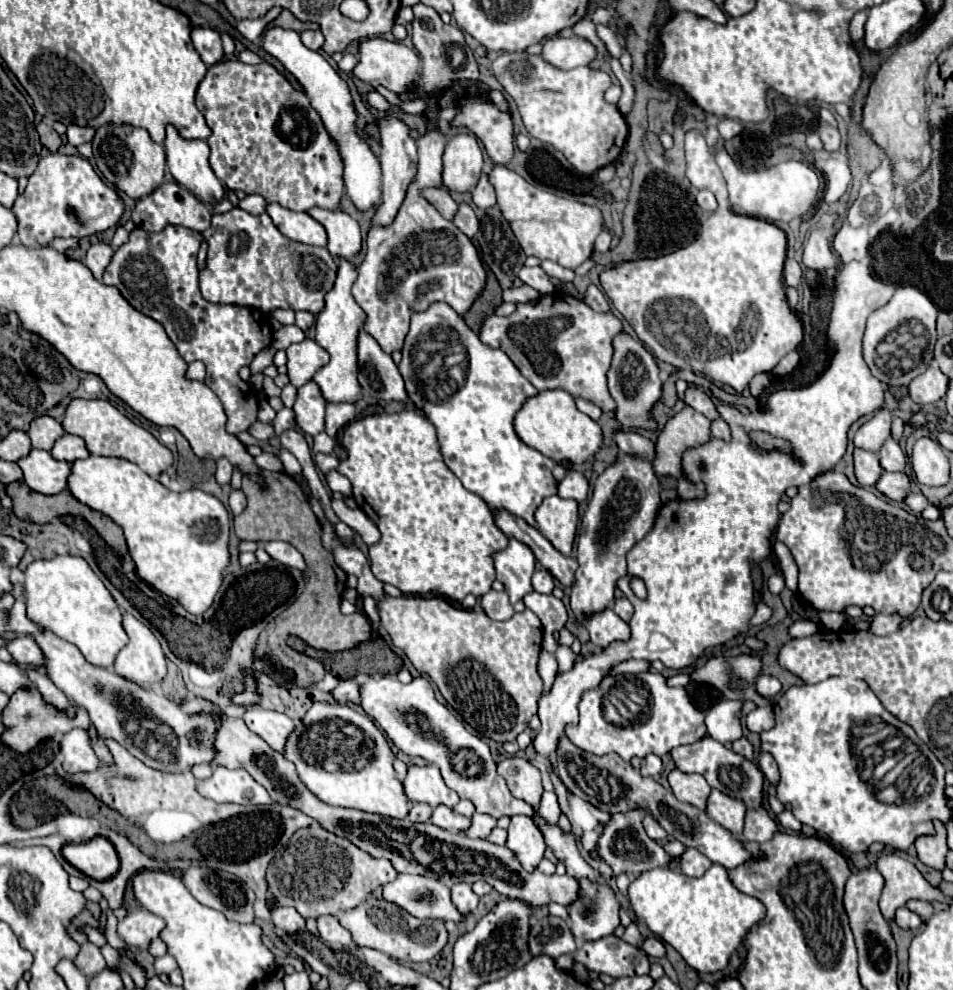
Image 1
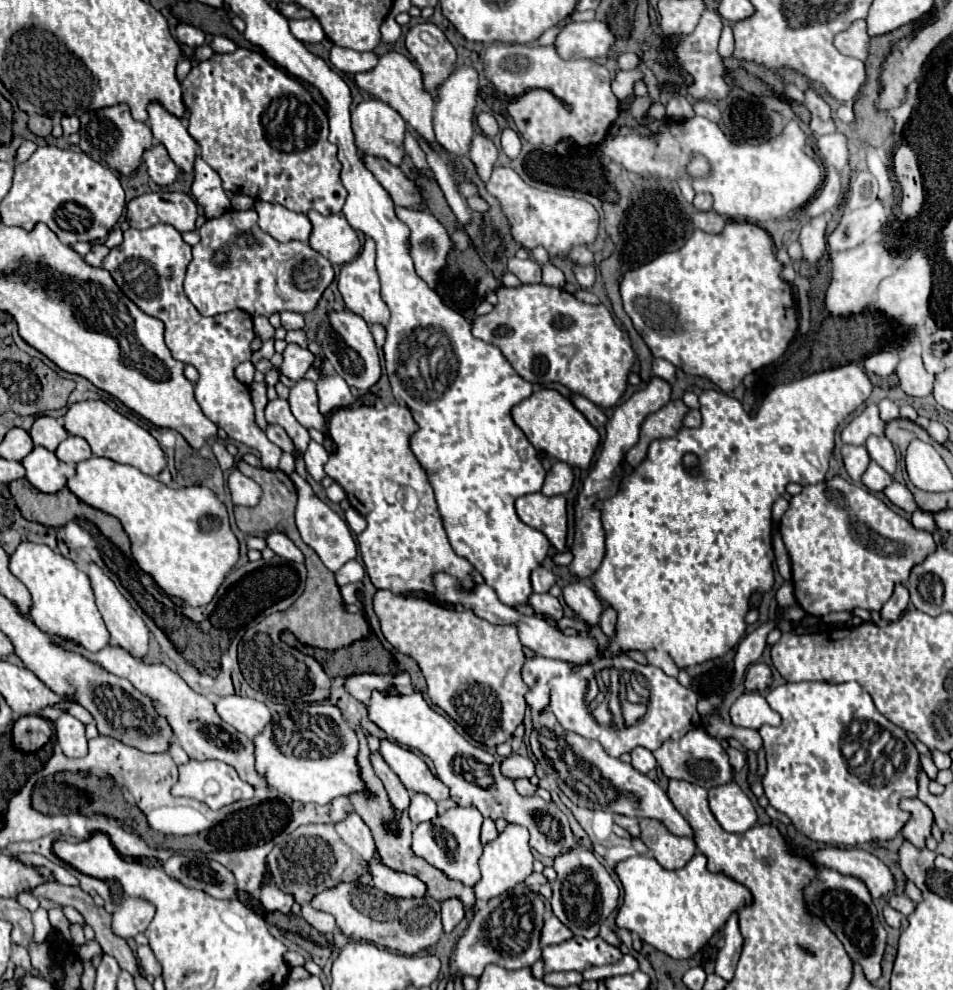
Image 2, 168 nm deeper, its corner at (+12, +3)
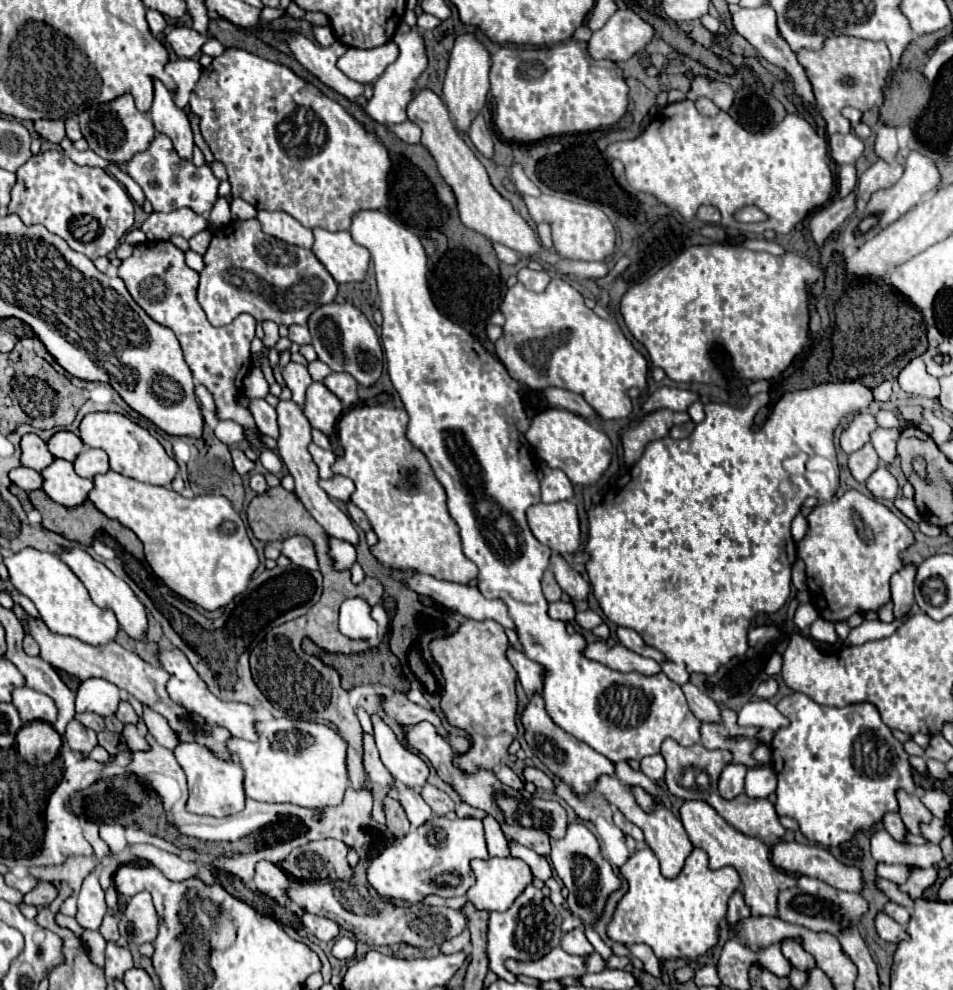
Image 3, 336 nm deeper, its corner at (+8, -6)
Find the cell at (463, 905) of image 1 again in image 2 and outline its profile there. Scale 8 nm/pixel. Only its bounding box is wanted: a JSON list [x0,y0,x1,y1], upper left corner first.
[442,901,464,933]

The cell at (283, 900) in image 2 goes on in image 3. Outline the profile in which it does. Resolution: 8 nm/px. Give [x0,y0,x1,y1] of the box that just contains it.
[254,862,290,906]

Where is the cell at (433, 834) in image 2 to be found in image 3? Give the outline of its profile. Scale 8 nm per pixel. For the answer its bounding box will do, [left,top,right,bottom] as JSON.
[366,818,488,904]

